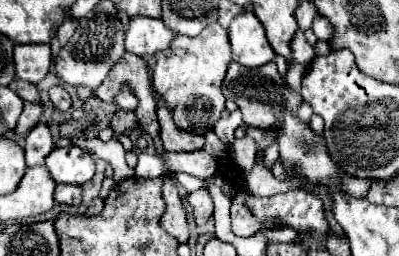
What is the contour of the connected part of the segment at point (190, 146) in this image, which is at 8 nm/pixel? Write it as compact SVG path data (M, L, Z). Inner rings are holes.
M154 94L154 98L156 98L156 106L158 106L158 124L160 124L160 138L162 138L164 150L166 152L200 150L204 146L204 136L178 130L178 126L174 126L174 120L170 118L170 108L166 106L166 102L162 102L162 98L158 98L158 94Z

